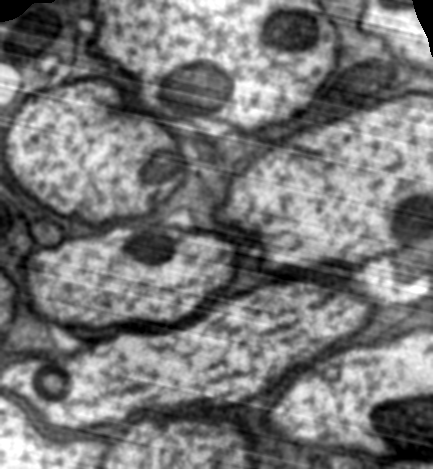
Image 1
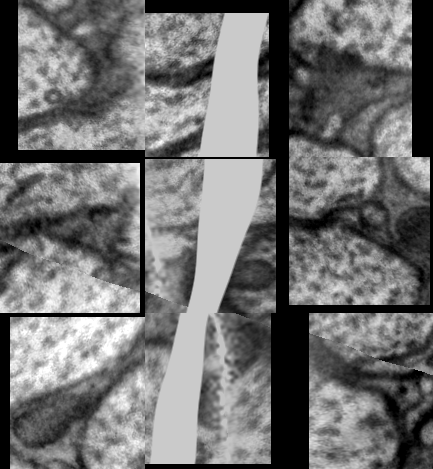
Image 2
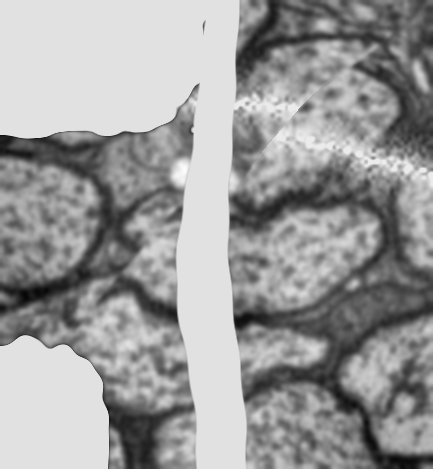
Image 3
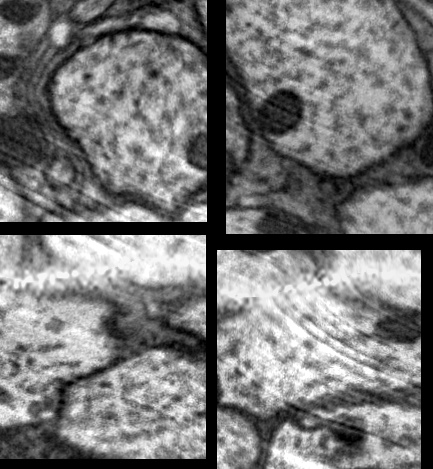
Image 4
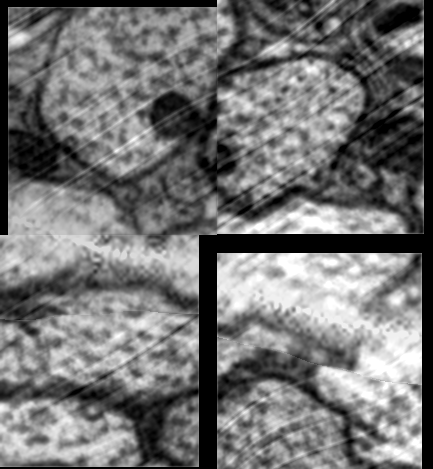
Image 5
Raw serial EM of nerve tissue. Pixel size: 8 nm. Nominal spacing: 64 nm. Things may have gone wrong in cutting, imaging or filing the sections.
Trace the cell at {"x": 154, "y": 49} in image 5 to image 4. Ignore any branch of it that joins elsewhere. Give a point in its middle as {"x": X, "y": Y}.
{"x": 327, "y": 62}

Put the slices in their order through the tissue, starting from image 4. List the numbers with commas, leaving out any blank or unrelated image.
4, 5, 3, 2, 1

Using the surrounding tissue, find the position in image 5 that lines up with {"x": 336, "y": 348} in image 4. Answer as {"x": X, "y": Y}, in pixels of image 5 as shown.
{"x": 45, "y": 335}

